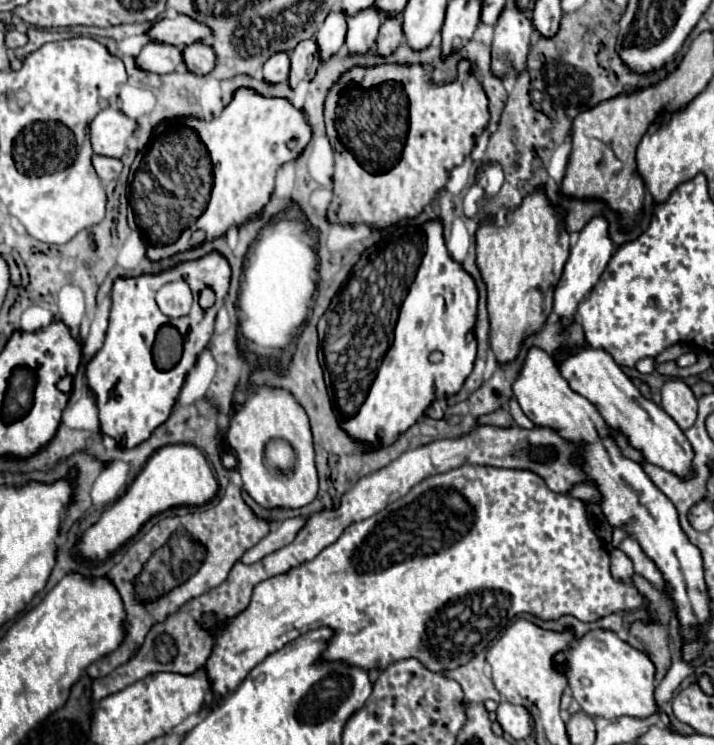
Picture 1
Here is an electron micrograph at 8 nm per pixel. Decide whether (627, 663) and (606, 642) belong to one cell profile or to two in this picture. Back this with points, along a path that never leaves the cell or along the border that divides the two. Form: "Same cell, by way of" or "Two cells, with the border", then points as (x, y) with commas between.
Same cell, by way of (618, 651)

